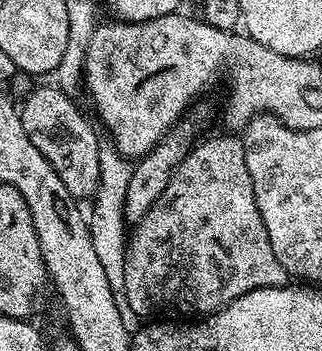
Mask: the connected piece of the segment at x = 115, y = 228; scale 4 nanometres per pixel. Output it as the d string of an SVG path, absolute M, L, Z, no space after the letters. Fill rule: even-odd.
M105 139L99 147L99 183L97 191L91 199L93 214L88 214L89 234L91 243L95 247L95 255L99 258L99 264L107 275L107 283L113 292L115 307L119 315L126 323L134 320L131 307L127 303L125 284L123 283L123 267L125 266L125 247L127 244L127 226L123 215L123 199L127 199L127 187L131 184L131 171L133 165L130 158L117 150L112 140Z

